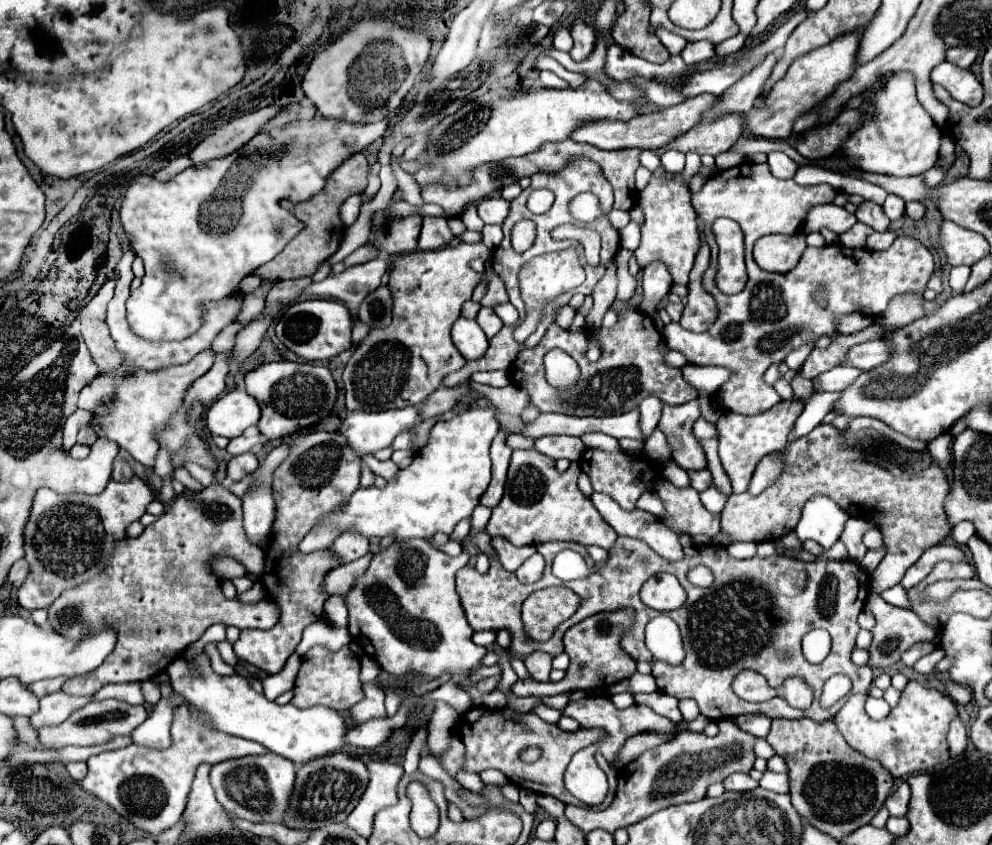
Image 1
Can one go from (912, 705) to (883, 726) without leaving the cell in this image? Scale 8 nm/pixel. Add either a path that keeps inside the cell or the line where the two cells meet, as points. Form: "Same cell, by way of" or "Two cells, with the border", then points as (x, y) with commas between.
Same cell, by way of (915, 717), (893, 721)

